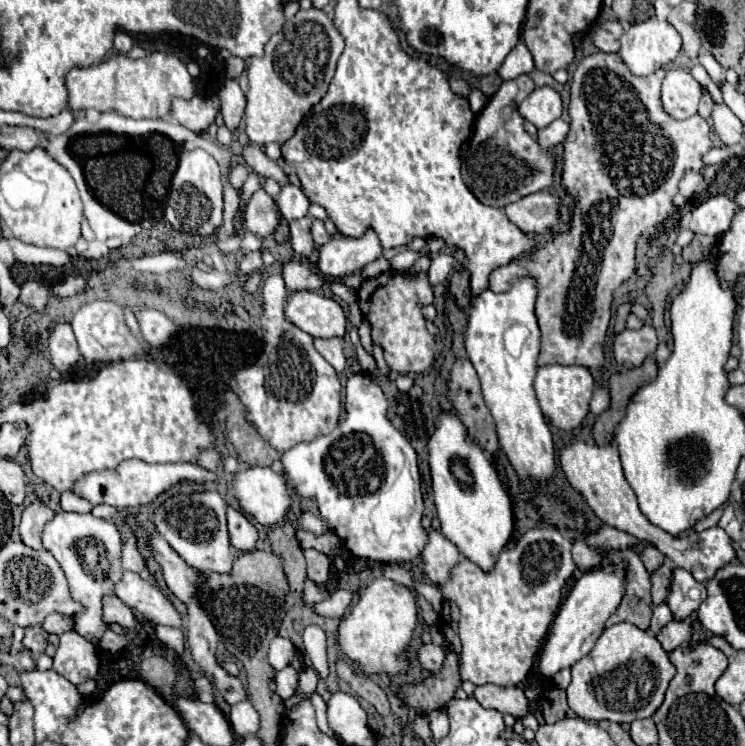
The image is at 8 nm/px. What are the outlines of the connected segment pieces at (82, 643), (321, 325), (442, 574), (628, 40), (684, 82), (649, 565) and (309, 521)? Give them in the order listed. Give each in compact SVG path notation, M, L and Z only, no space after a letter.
M73 630L61 634L61 644L53 656L53 670L75 686L94 679L99 672L99 661L93 644Z
M299 290L287 300L287 318L313 338L345 336L349 318L343 308L333 300L317 292Z
M441 532L429 534L429 542L421 556L423 556L425 574L439 588L447 584L447 580L451 578L451 568L455 568L455 564L461 558L459 550Z
M651 18L629 26L621 38L621 60L635 76L647 76L673 62L681 52L681 36L667 20Z
M669 70L663 82L661 100L663 108L677 120L697 114L703 86L687 70Z
M645 546L645 548L643 548L643 552L641 552L641 560L643 560L643 564L645 564L647 572L651 574L651 572L655 572L655 570L663 564L665 556L663 556L657 548L653 548L653 546Z
M303 512L301 518L299 518L299 528L305 528L305 530L311 530L315 534L323 534L327 528L327 524L323 520L319 520L317 516L313 516L311 512Z

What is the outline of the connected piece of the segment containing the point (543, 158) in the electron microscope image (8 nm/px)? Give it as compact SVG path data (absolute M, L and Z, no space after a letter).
M527 74L503 82L497 94L477 114L473 138L461 154L463 180L469 190L487 206L503 208L527 194L547 188L553 180L551 156L525 132L524 119L517 114L517 104L521 104L533 88L535 84Z

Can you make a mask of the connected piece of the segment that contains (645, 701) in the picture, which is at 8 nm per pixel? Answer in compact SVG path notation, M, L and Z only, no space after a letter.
M615 624L605 628L593 650L571 668L573 680L567 688L567 700L575 714L585 720L609 720L631 724L633 720L651 718L663 704L663 696L675 666L657 638L633 624Z

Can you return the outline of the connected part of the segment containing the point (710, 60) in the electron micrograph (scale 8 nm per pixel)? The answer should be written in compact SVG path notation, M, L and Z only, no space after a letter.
M703 52L703 54L699 54L699 58L697 58L703 66L705 66L705 70L709 72L709 76L717 82L717 84L721 84L721 80L723 80L723 76L725 76L725 68L709 54L709 52Z

